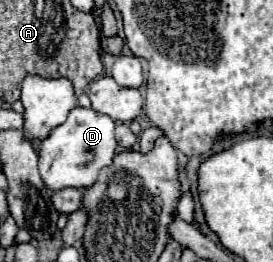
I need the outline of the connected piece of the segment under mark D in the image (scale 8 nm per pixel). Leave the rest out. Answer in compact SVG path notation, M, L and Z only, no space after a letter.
M75 106L67 120L57 126L41 144L39 156L39 170L41 178L47 188L61 190L61 188L89 188L97 180L97 172L103 166L109 166L115 156L115 122L107 114L97 114L93 108Z

